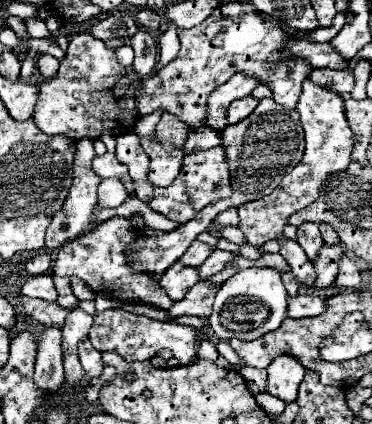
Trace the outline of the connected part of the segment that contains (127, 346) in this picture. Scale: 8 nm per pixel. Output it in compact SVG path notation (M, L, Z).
M108 309L104 313L98 313L94 317L94 325L90 329L90 343L98 351L114 351L126 361L146 361L152 359L160 349L170 349L172 355L178 359L180 365L188 365L198 361L196 351L198 351L198 339L196 339L196 329L186 327L180 323L164 323L164 321L154 321L144 315L134 315L124 309Z

